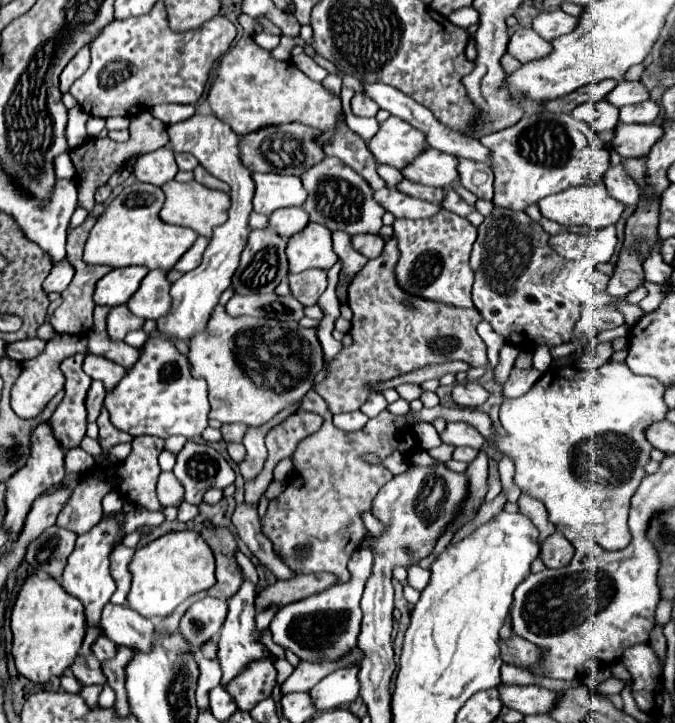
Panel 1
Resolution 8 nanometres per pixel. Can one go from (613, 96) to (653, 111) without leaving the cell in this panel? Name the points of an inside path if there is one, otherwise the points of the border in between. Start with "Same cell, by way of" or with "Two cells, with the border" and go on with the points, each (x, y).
Two cells, with the border (619, 109), (623, 106), (640, 104), (641, 102), (646, 102), (650, 99)

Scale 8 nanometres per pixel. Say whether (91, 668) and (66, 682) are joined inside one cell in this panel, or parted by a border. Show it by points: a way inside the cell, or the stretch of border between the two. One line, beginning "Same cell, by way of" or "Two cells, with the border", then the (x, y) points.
Two cells, with the border (72, 675), (75, 675), (75, 678), (77, 678), (77, 680), (79, 680), (81, 684), (84, 684), (84, 686)

